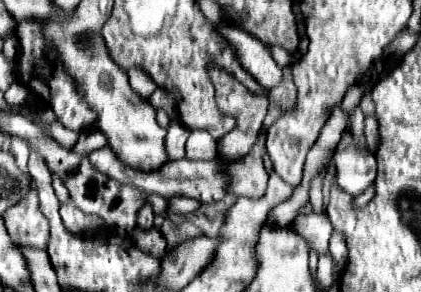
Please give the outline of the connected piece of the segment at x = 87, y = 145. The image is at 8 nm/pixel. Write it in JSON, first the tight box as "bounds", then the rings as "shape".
{"bounds":[71,126,107,156],"shape":[[[89,126],[81,132],[77,144],[71,148],[73,152],[81,154],[81,156],[87,156],[89,152],[97,150],[97,148],[103,148],[107,142],[105,142],[105,136],[97,130],[97,126]]]}

